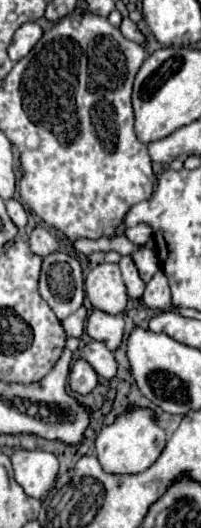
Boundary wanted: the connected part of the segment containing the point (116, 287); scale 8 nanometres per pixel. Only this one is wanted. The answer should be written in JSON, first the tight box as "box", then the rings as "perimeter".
{"box":[84,263,128,315],"perimeter":[[[100,263],[96,265],[84,283],[86,297],[94,309],[100,309],[110,315],[118,315],[124,311],[128,303],[126,285],[118,271],[116,263]]]}

